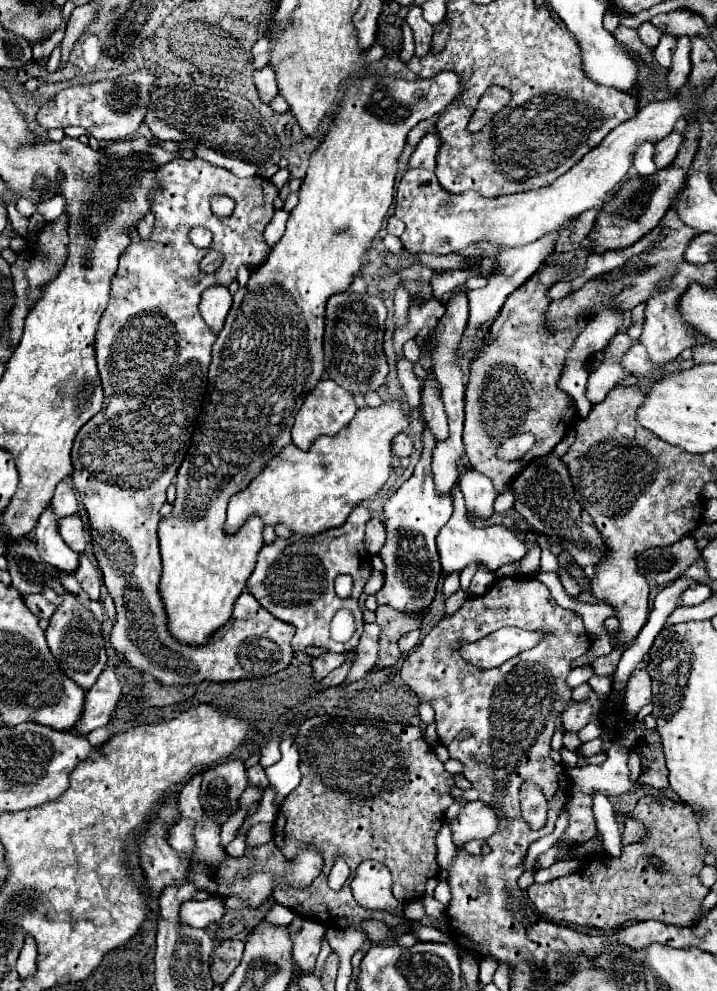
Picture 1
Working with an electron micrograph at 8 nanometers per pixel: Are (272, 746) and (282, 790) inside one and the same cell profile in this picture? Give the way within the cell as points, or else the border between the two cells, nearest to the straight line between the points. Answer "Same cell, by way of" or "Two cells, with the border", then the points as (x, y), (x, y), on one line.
Two cells, with the border (264, 768), (270, 767), (271, 765), (275, 765), (275, 763), (278, 763), (281, 760), (282, 755), (280, 750), (280, 742)

